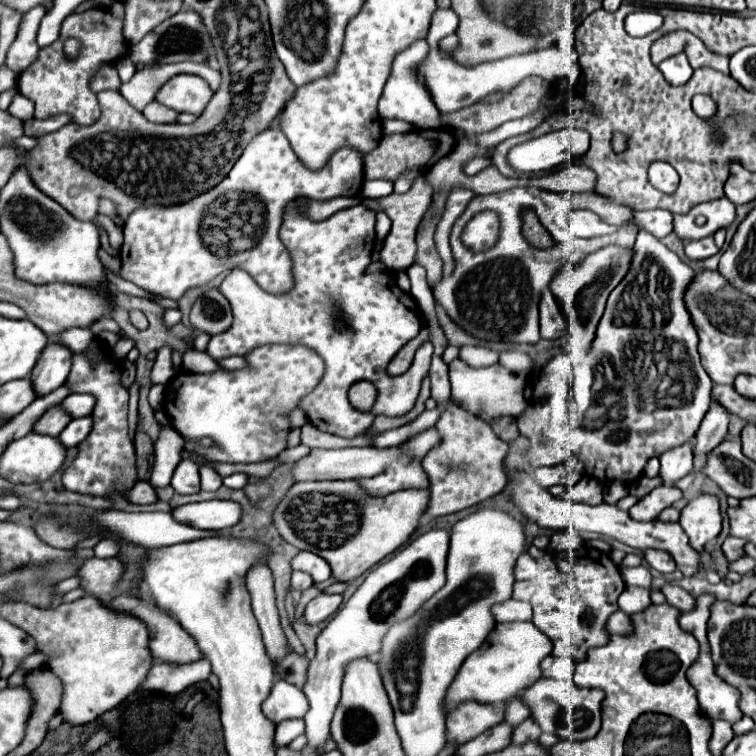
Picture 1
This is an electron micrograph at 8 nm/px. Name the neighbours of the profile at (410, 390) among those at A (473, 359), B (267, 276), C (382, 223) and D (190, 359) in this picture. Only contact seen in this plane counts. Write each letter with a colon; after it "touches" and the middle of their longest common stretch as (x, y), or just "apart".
A: apart
B: touches (285, 249)
C: touches (375, 226)
D: touches (211, 356)

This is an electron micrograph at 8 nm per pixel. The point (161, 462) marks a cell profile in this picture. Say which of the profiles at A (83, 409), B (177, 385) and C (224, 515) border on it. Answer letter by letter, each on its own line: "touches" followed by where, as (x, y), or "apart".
A: apart
B: touches (180, 434)
C: apart

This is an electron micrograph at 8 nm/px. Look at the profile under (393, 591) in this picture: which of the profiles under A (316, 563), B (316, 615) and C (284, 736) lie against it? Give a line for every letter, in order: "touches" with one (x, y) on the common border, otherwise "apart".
A: apart
B: touches (333, 614)
C: touches (304, 725)

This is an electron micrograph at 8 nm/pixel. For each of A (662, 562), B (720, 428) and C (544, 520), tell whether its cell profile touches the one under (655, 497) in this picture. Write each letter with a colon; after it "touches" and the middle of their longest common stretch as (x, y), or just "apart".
A: apart
B: touches (681, 489)
C: touches (638, 519)

